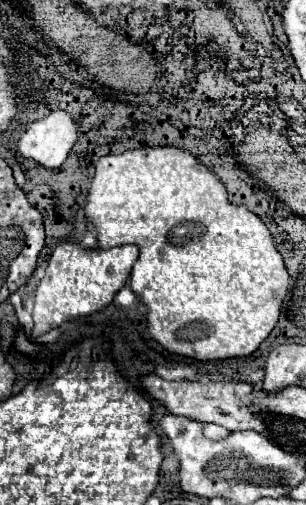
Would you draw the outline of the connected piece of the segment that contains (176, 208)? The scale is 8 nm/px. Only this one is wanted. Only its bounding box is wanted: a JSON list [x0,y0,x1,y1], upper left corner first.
[84,146,290,360]

